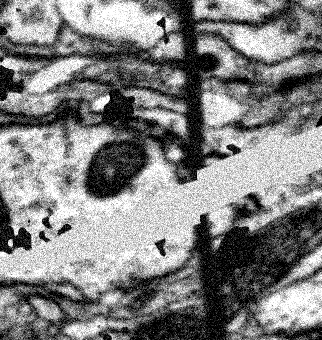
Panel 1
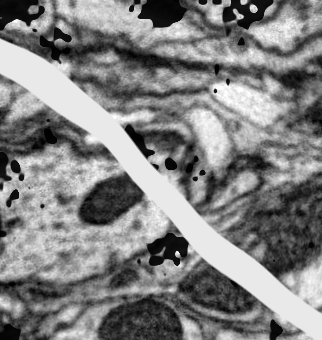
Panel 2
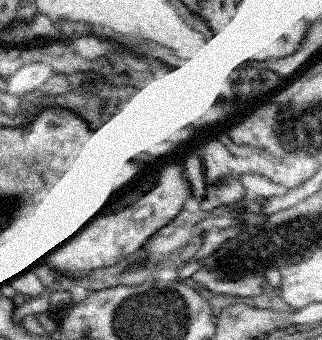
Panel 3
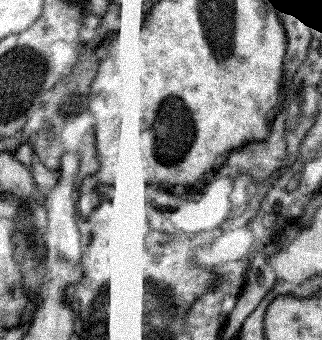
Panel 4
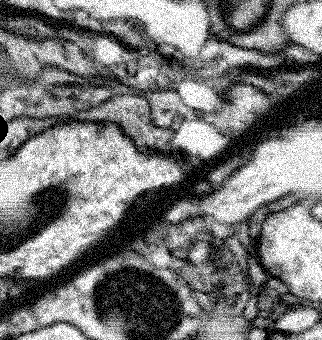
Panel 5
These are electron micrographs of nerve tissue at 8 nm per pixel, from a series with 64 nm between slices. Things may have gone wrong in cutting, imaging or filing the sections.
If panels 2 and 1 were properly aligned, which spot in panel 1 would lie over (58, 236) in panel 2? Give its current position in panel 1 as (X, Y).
(68, 211)

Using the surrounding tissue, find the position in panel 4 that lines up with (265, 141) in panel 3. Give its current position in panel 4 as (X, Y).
(150, 275)

